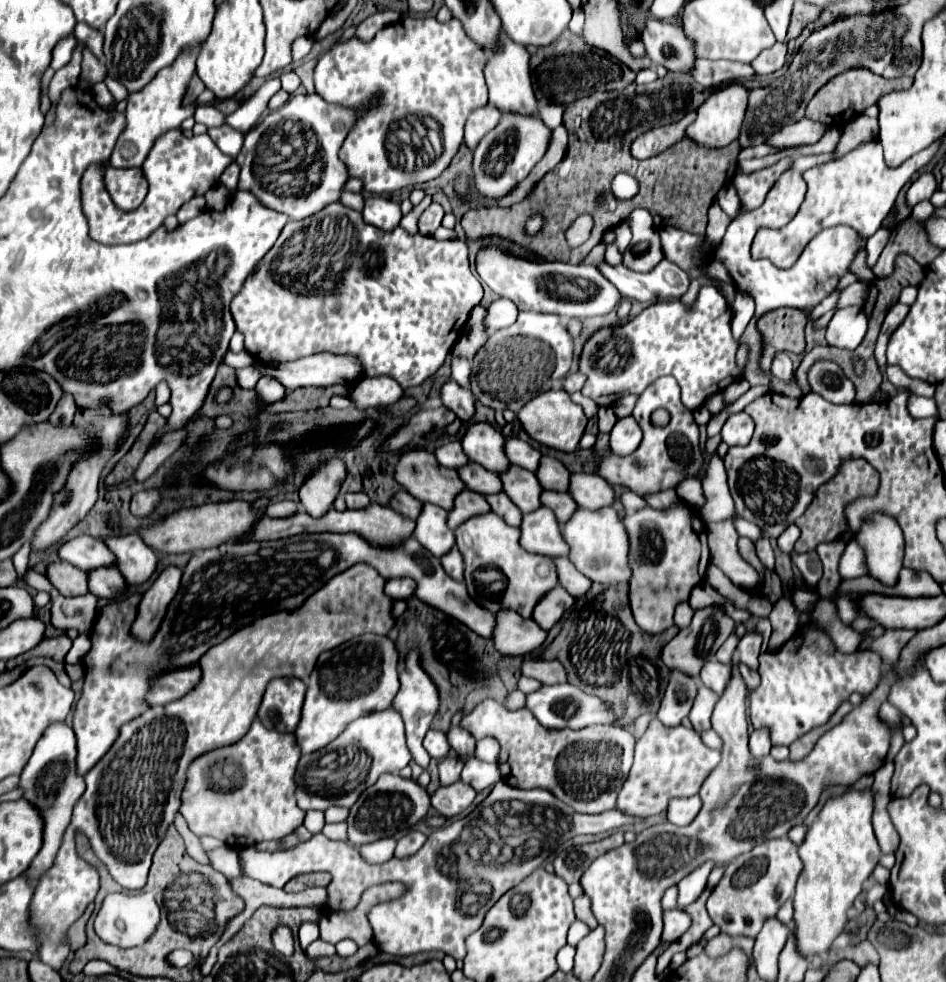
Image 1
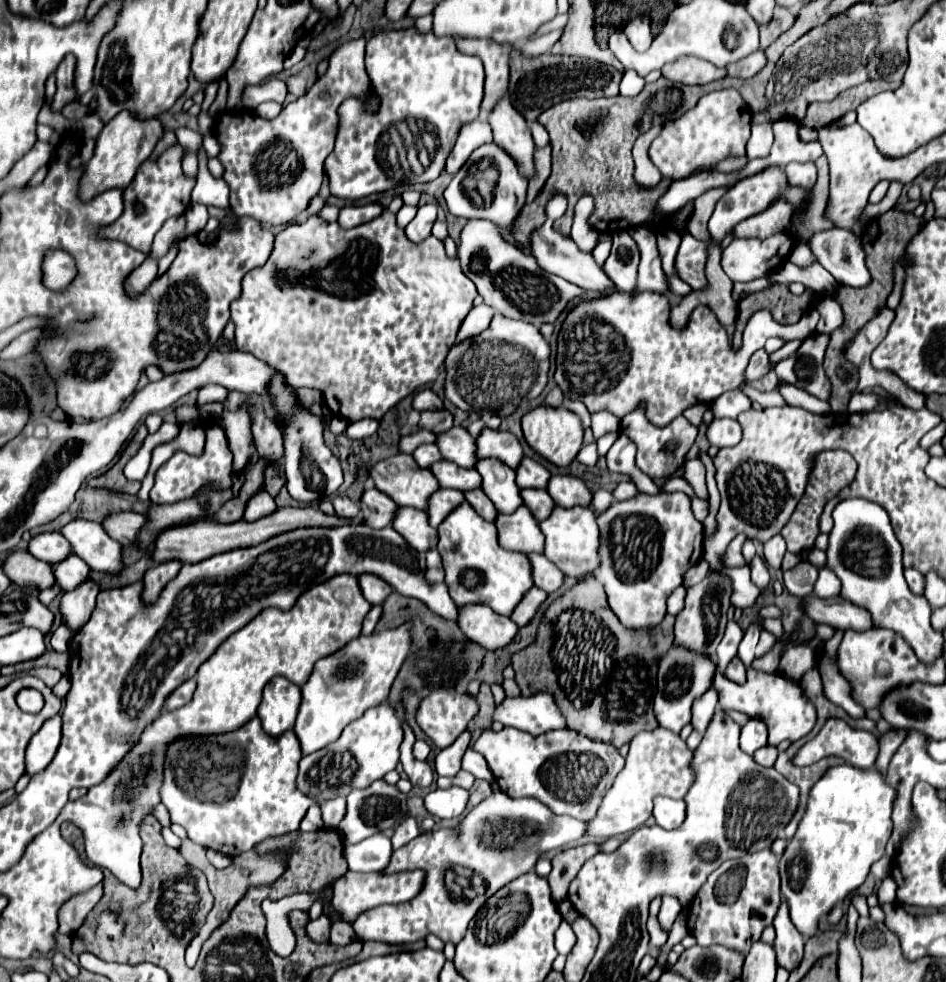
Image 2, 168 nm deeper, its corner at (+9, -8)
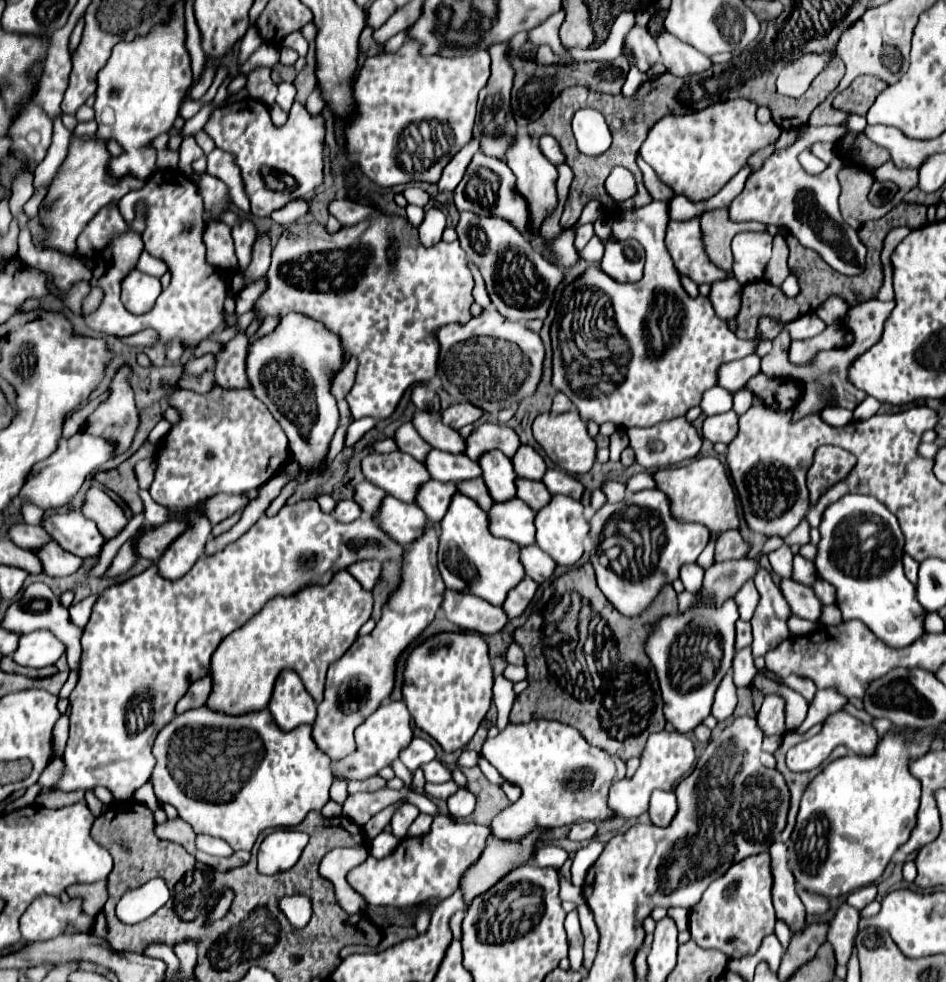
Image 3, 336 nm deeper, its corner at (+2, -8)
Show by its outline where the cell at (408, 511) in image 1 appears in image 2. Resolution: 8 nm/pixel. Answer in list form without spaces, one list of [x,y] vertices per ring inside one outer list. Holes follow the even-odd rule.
[[[371,487],[365,489],[361,495],[361,517],[363,523],[375,529],[381,527],[389,527],[393,521],[393,515],[397,511],[397,505],[391,497],[387,497],[385,493],[381,493],[379,489]]]

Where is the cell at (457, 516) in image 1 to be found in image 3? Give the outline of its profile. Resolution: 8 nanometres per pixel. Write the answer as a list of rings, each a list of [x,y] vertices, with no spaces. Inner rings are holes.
[[[428,481],[426,485],[422,485],[422,489],[418,491],[418,503],[420,509],[426,513],[426,517],[432,523],[440,523],[442,517],[448,511],[448,505],[454,497],[454,493],[458,493],[454,483],[440,483],[440,481]]]

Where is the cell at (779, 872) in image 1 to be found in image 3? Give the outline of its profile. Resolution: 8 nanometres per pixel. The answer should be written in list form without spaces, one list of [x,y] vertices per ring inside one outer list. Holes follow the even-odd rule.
[[[760,853],[734,863],[722,877],[714,879],[704,897],[690,909],[690,935],[702,949],[718,949],[730,959],[752,955],[762,939],[774,933],[776,915],[772,905],[772,867],[770,855]]]

